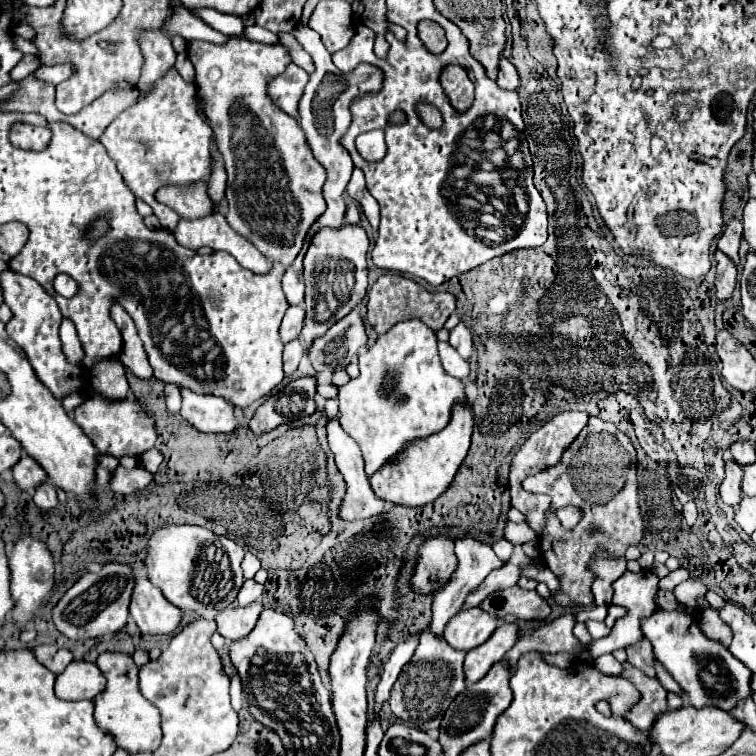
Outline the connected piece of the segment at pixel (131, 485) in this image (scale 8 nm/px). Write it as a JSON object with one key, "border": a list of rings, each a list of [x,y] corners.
{"border":[[[119,465],[111,479],[111,489],[121,495],[135,495],[135,493],[147,489],[151,481],[153,481],[153,473],[149,473],[147,469],[143,469],[143,467],[125,469]]]}

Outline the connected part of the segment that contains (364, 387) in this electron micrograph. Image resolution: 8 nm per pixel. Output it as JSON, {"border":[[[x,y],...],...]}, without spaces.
{"border":[[[399,321],[387,333],[379,335],[375,345],[359,353],[359,377],[339,387],[339,423],[347,435],[351,435],[361,447],[365,459],[365,473],[373,475],[385,461],[389,461],[407,441],[437,433],[449,423],[451,407],[457,401],[465,401],[463,381],[445,373],[437,353],[435,331],[423,321]]]}

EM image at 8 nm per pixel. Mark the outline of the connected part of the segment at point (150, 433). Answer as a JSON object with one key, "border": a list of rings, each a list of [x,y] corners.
{"border":[[[93,395],[83,405],[75,409],[75,423],[83,429],[83,433],[93,441],[97,451],[101,455],[113,455],[117,459],[121,457],[141,457],[145,451],[149,451],[155,445],[155,427],[149,417],[141,417],[141,411],[145,411],[139,403],[131,401],[119,401],[109,403],[101,397]]]}

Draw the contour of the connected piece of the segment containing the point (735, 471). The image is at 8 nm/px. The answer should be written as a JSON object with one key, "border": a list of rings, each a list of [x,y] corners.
{"border":[[[729,459],[725,463],[725,479],[719,491],[721,491],[721,499],[733,507],[737,507],[741,501],[741,477],[743,477],[741,467],[733,459]]]}

